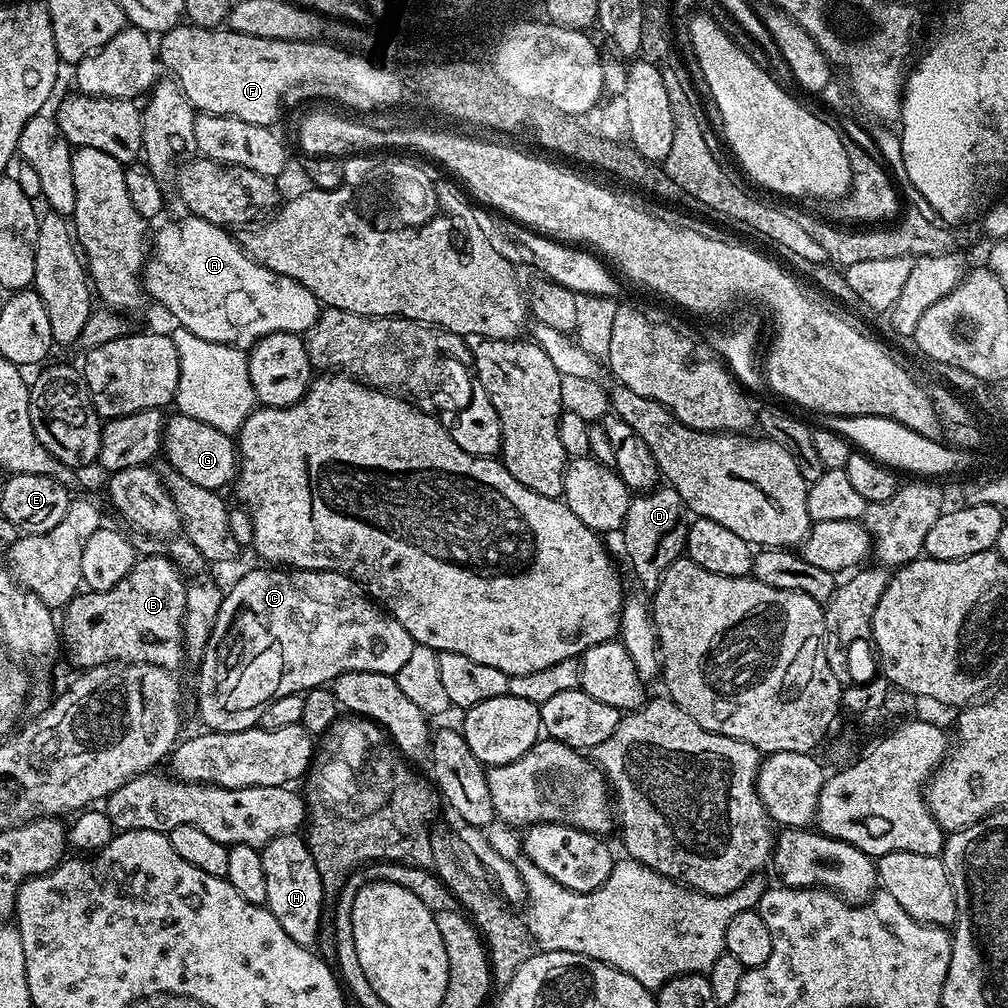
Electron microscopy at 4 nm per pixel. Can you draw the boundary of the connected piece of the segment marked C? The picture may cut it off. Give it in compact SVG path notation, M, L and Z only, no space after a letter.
M259 566L248 572L232 589L224 592L224 601L218 610L218 618L214 622L214 630L210 634L210 642L206 642L204 656L198 661L200 673L196 676L196 712L204 723L205 729L214 732L241 732L247 728L255 728L258 724L258 710L263 709L272 699L283 696L304 694L308 689L331 685L338 674L343 672L377 672L387 676L395 676L398 670L410 659L410 650L417 646L410 638L406 626L402 626L393 616L389 616L383 608L377 606L366 595L355 580L337 572L305 572L303 570L281 570L276 566Z

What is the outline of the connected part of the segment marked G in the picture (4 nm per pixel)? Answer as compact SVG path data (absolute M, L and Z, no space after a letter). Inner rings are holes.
M176 412L172 416L164 425L162 450L166 462L184 478L206 489L219 491L224 489L226 484L231 485L239 473L239 453L235 439L229 433L215 430L189 415Z

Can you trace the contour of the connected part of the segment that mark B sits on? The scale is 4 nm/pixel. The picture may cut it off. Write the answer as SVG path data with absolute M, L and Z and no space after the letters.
M144 554L137 559L135 566L110 590L94 592L81 591L63 609L62 644L68 647L77 669L87 670L99 664L149 664L159 668L176 670L180 663L185 663L184 655L184 603L186 602L185 573L176 567L167 555Z

